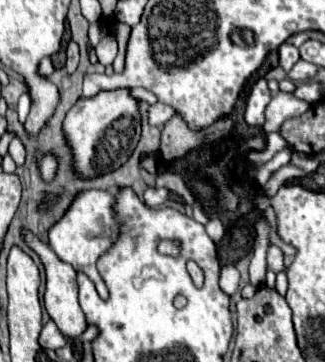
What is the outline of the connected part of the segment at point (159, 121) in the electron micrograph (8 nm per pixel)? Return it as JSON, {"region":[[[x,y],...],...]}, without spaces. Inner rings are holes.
{"region":[[[157,102],[157,104],[153,104],[151,108],[149,108],[149,124],[153,124],[153,126],[163,126],[171,116],[175,116],[177,112],[171,108],[171,106],[167,106],[167,104],[163,104],[163,102]]]}

